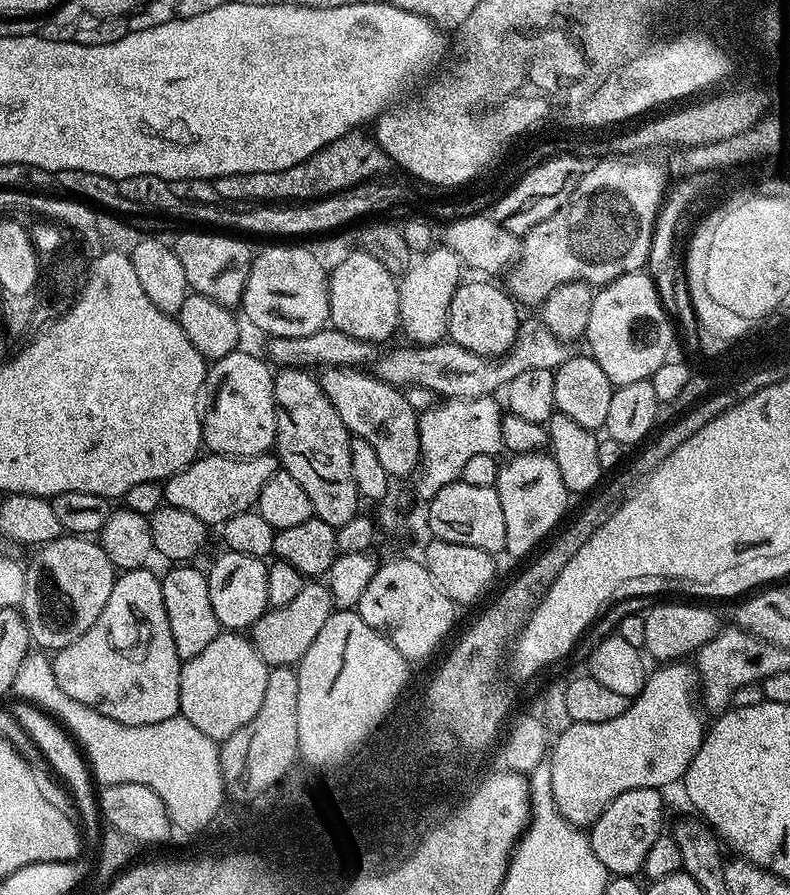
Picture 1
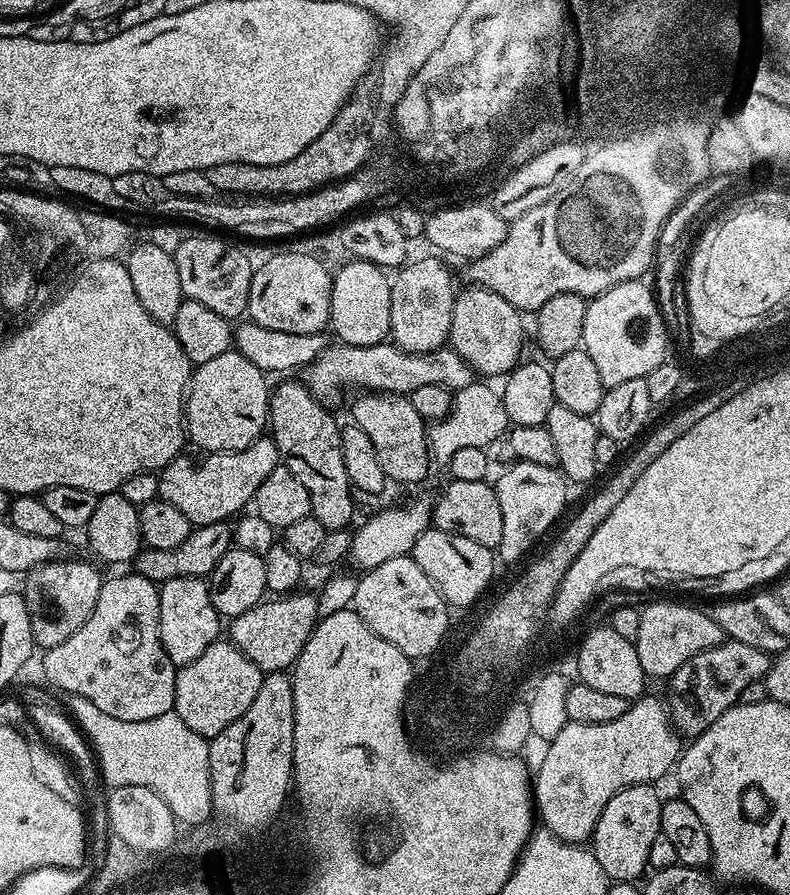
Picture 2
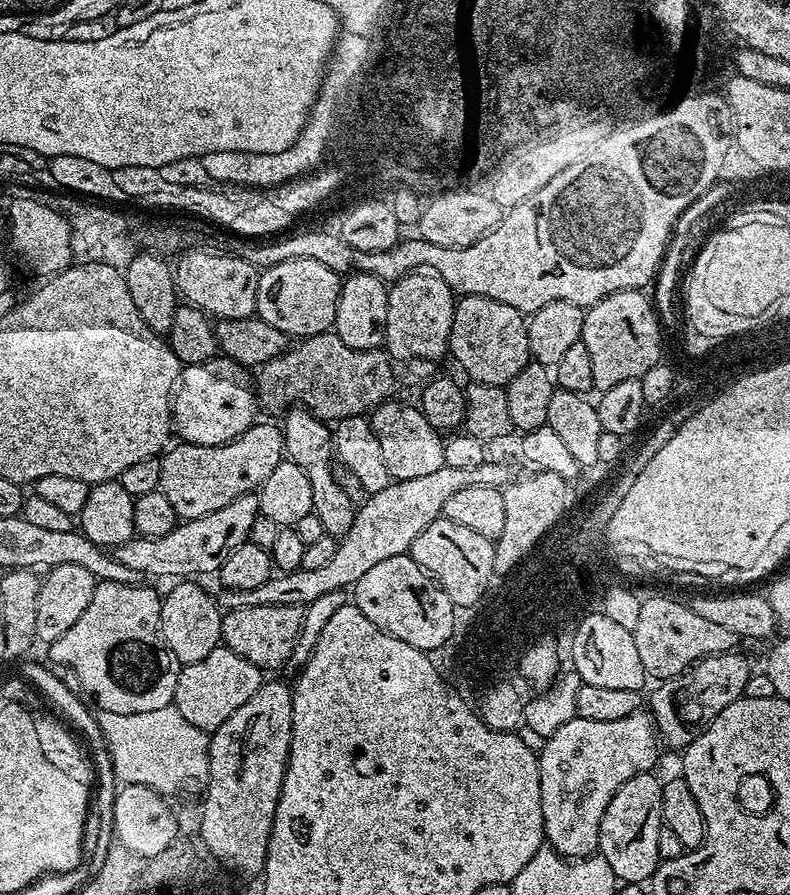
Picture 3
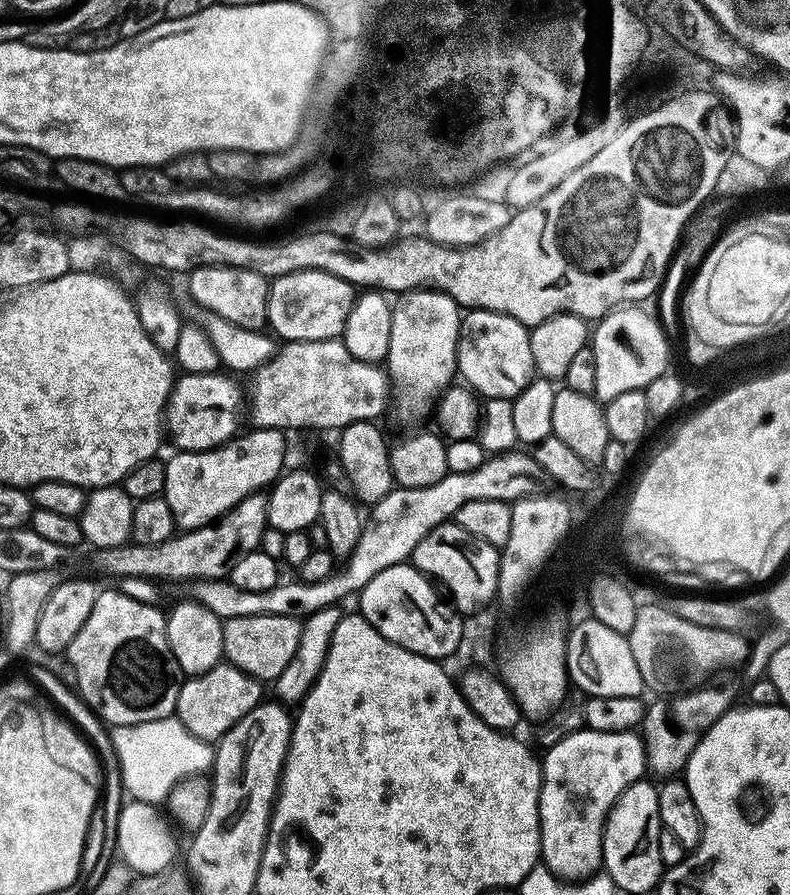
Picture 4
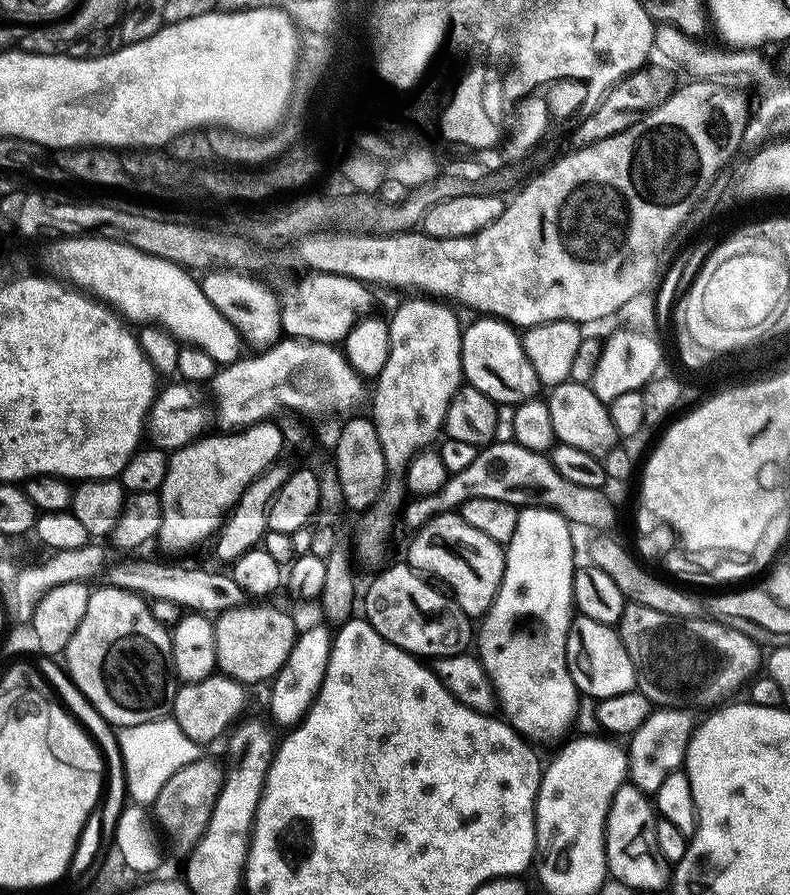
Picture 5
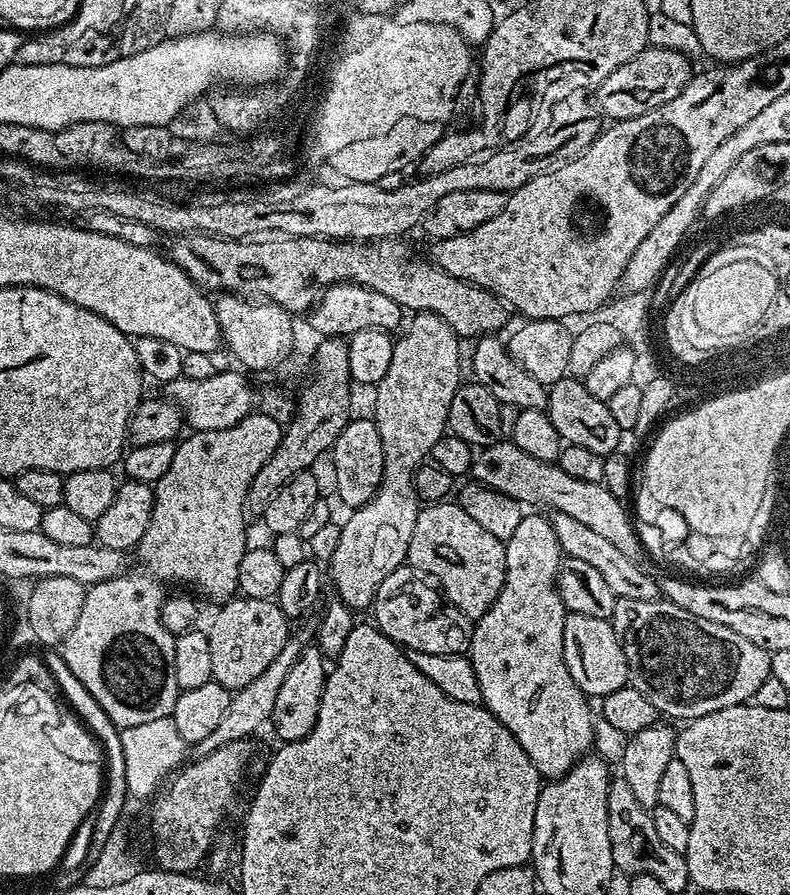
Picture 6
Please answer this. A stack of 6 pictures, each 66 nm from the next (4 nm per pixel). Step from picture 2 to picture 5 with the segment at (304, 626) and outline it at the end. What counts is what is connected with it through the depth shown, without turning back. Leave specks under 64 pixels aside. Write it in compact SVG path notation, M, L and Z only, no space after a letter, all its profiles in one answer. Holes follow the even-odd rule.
M231 608L219 613L214 623L217 669L245 686L271 681L286 662L298 635L295 622L280 608Z

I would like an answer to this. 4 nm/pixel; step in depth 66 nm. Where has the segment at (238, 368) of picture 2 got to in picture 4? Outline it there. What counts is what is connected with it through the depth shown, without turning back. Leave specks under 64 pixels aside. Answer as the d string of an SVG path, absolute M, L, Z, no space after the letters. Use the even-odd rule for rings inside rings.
M216 372L184 374L173 383L162 415L162 428L167 439L168 436L172 439L173 449L181 452L204 452L207 448L227 444L237 435L238 392L232 381L220 375Z

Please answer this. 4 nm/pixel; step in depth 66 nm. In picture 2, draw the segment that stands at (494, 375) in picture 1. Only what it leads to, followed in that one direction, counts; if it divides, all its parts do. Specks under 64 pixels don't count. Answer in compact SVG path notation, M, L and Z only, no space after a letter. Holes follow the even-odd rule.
M392 342L374 346L337 343L325 348L314 363L303 369L302 383L312 391L317 400L328 402L331 396L336 396L347 388L360 388L358 390L361 393L411 394L422 386L441 384L455 394L474 383L474 373L471 366L450 346L433 352L405 352Z

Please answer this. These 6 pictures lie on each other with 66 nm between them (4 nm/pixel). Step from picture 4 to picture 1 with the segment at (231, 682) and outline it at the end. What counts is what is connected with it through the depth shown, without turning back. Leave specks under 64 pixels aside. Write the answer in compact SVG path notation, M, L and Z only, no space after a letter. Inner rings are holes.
M224 630L194 658L183 661L180 669L180 710L202 734L214 741L223 742L230 734L242 730L266 695L268 663L260 657L247 635L236 630Z

